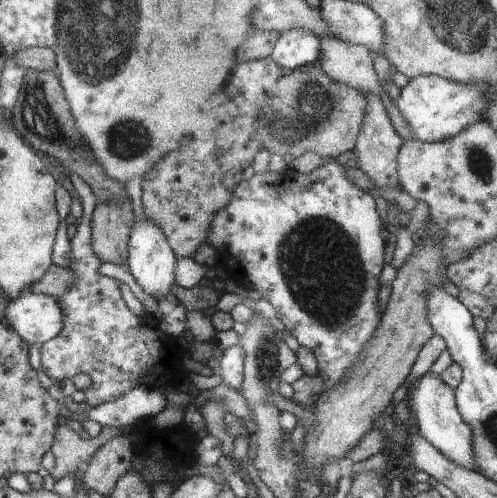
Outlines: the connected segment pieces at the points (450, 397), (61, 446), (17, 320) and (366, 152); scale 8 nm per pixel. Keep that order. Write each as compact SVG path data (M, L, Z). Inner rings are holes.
M431 370L412 385L407 396L413 416L413 422L418 424L422 435L440 454L450 458L454 464L475 470L476 458L472 452L472 430L462 418L455 401L455 391L442 382L441 377L436 376Z
M60 424L56 430L55 442L52 445L55 463L49 476L58 481L68 474L74 474L80 463L92 458L102 445L117 434L119 434L119 430L116 427L103 426L96 438L81 434L78 436L78 433L68 424Z
M28 293L8 300L5 313L12 329L29 344L51 341L65 325L63 304L42 294Z
M366 93L366 100L368 100L366 114L364 114L364 120L359 128L357 141L353 148L354 154L356 154L356 168L362 170L372 180L374 186L380 189L394 188L396 190L396 188L401 188L400 180L398 180L398 153L400 148L404 146L406 139L394 130L378 94Z

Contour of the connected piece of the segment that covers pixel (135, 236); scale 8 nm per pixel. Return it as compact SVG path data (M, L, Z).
M144 215L144 220L136 224L136 230L131 234L131 257L128 258L128 270L146 294L163 296L170 292L175 283L175 268L177 258L170 248L168 240L160 225L153 218Z

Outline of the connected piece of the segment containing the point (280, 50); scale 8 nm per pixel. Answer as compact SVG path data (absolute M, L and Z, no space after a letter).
M302 28L281 32L271 56L286 72L316 64L321 58L319 38Z

